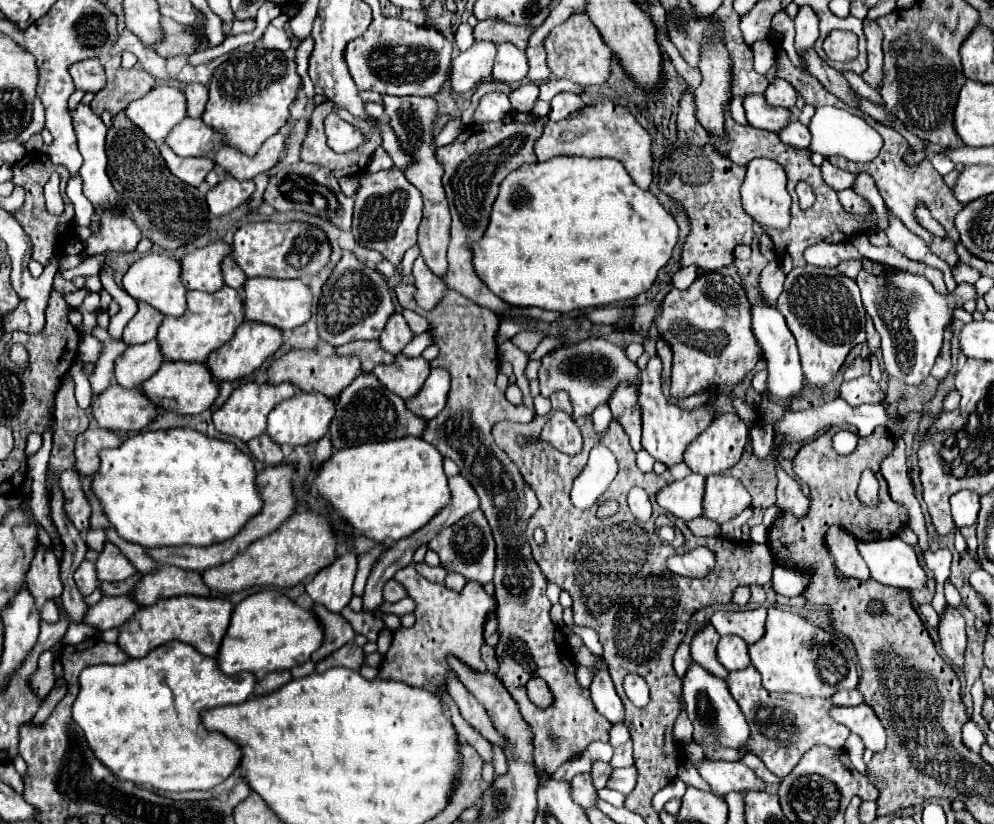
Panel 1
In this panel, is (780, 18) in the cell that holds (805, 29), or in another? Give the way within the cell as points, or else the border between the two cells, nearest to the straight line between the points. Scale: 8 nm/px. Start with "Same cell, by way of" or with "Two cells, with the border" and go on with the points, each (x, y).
Two cells, with the border (795, 19), (796, 37), (794, 38), (794, 50), (796, 50), (796, 54), (798, 54), (798, 58), (800, 58), (800, 70)

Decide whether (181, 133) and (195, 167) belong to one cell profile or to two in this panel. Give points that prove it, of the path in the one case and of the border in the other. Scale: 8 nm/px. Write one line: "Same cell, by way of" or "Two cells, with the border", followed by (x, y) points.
Two cells, with the border (163, 143), (165, 143), (165, 145), (168, 145), (169, 149), (172, 149), (176, 154), (178, 154), (178, 156), (212, 156)

